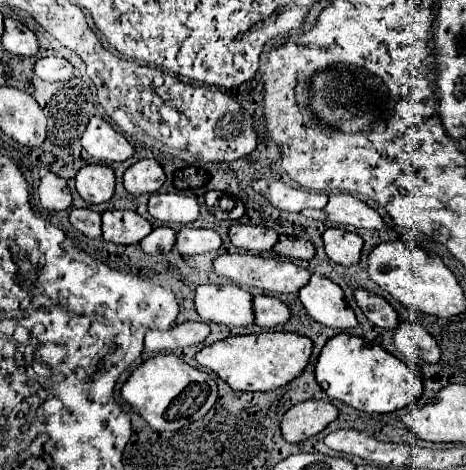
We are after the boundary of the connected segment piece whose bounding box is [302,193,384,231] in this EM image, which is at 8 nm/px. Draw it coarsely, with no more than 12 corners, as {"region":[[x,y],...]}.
{"region":[[330,195],[320,211],[302,215],[338,227],[378,231],[384,221],[360,199]]}

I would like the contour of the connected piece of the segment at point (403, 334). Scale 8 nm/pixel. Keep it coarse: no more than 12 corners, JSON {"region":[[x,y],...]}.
{"region":[[400,323],[394,345],[404,357],[438,363],[434,337],[418,323]]}

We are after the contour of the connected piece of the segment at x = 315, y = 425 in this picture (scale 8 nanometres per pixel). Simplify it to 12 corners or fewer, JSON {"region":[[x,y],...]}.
{"region":[[304,401],[290,407],[282,437],[300,443],[338,417],[330,401]]}

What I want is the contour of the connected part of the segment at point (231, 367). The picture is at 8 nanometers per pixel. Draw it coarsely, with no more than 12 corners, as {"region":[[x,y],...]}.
{"region":[[240,335],[196,355],[236,391],[274,391],[308,365],[312,341]]}

